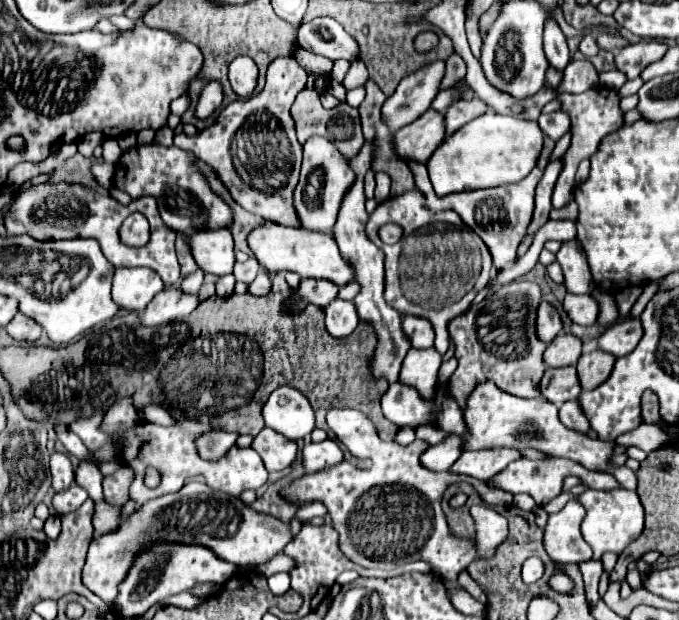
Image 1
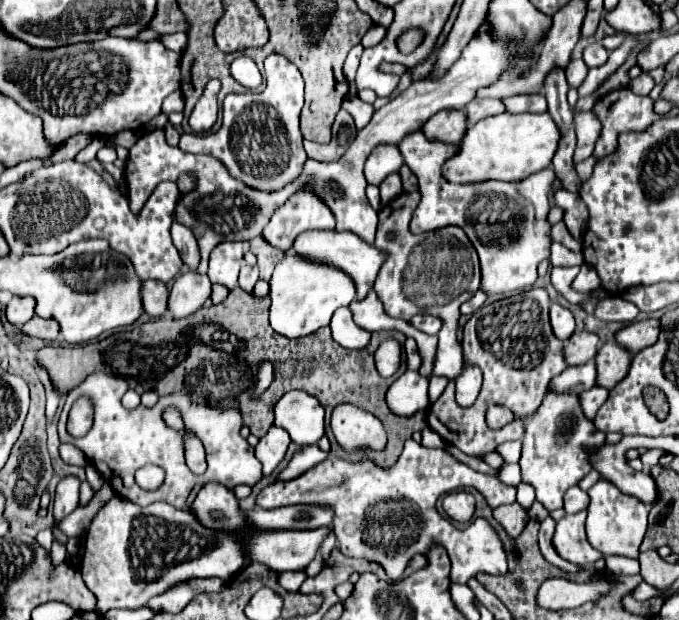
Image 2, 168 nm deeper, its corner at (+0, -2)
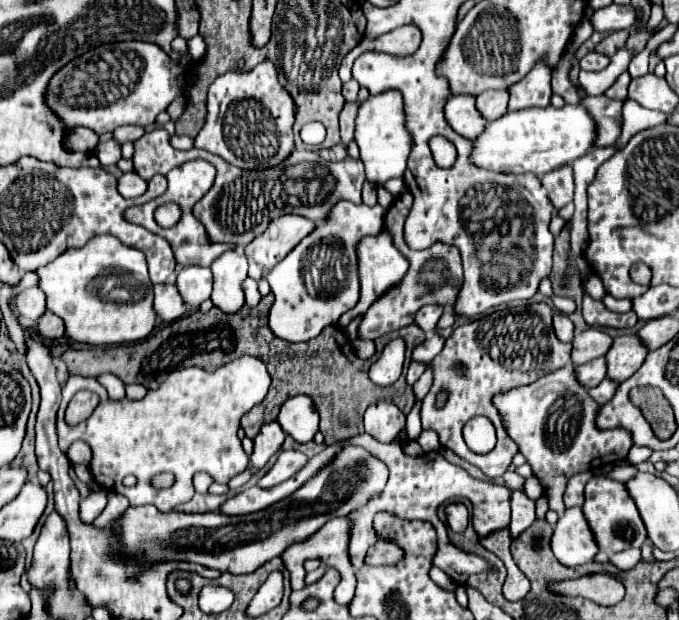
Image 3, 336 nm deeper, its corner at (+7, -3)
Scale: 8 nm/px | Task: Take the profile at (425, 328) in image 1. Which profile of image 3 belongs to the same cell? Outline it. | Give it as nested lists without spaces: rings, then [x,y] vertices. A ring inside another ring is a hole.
[[[423,305],[423,307],[417,311],[417,315],[415,315],[415,323],[417,323],[425,333],[429,333],[429,331],[435,329],[441,313],[443,313],[443,307],[439,307],[439,305]]]

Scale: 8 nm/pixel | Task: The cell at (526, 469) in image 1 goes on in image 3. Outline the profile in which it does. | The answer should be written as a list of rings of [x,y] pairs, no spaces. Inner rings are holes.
[[[575,365],[557,369],[547,377],[539,377],[533,385],[523,385],[493,397],[493,405],[505,421],[507,433],[519,445],[521,453],[533,467],[535,477],[549,495],[549,507],[559,515],[565,511],[563,491],[571,475],[579,471],[595,471],[603,465],[627,459],[629,449],[635,445],[627,429],[599,429],[595,419],[599,405],[591,399],[589,391],[573,377]]]

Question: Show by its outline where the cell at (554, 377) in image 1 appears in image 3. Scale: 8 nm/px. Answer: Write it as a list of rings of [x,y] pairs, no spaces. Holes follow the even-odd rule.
[[[605,357],[589,361],[585,365],[577,367],[577,379],[581,381],[581,385],[585,385],[587,389],[597,387],[603,379],[605,379]]]

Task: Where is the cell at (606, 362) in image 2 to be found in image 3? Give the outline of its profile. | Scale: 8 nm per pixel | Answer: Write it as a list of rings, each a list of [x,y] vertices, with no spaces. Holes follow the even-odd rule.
[[[635,333],[615,337],[613,347],[605,355],[607,357],[607,377],[619,383],[629,379],[643,365],[647,353],[649,349]]]

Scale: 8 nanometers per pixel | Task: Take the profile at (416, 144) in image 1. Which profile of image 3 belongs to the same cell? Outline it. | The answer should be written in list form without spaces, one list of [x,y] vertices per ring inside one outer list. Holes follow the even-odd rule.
[[[453,95],[445,105],[445,117],[447,123],[467,139],[479,137],[487,125],[487,119],[483,119],[475,107],[475,97],[469,95]]]

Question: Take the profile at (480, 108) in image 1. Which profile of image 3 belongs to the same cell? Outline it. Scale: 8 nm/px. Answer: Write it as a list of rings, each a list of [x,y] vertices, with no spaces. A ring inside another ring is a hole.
[[[485,91],[477,95],[477,109],[481,109],[481,115],[487,121],[495,121],[507,113],[507,101],[509,91]]]

